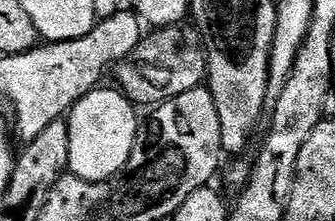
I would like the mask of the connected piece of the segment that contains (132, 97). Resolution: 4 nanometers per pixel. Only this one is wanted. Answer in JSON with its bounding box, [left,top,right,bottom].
[115,26,207,108]

